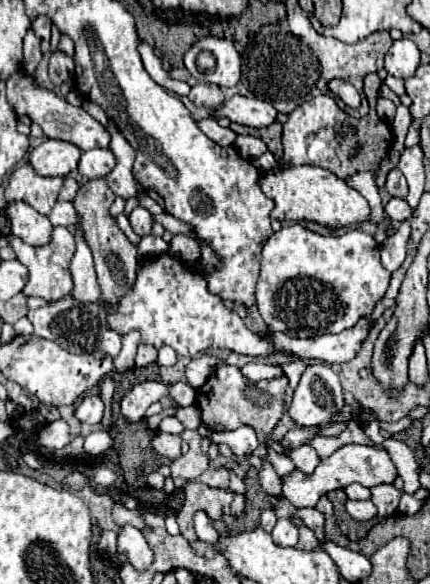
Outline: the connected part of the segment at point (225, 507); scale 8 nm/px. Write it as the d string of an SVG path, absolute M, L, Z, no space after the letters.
M188 481L184 485L184 505L178 513L178 525L184 539L194 541L194 529L192 529L192 517L194 511L202 509L212 519L220 519L222 515L242 515L244 513L244 495L232 493L230 489L218 489L208 487L200 481Z

